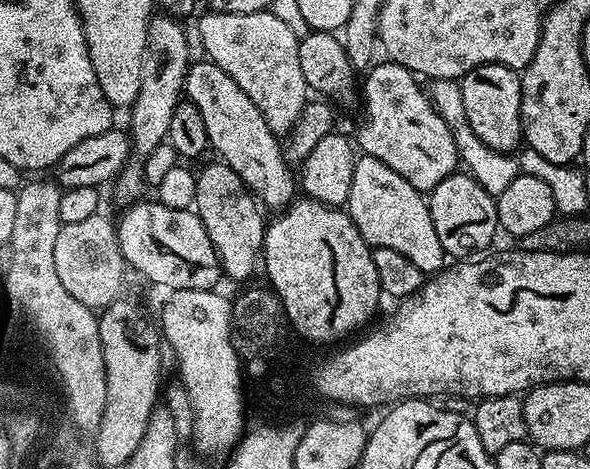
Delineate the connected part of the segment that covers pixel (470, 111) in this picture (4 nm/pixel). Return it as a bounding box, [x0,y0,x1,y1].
[459,62,522,154]

